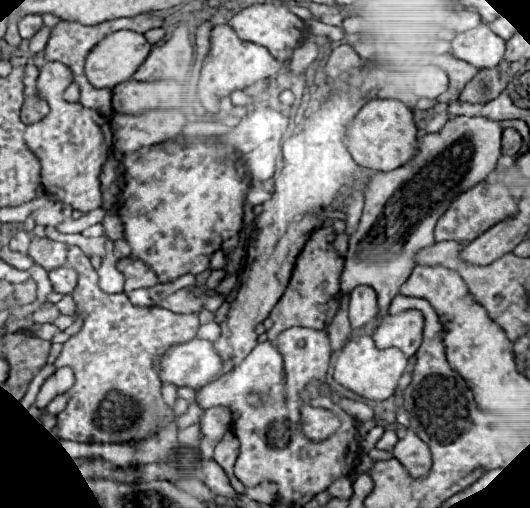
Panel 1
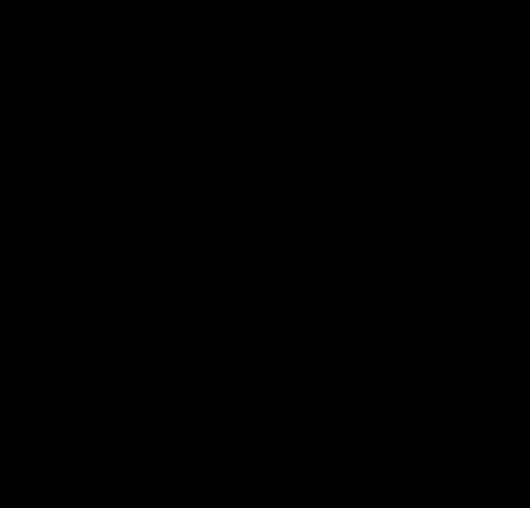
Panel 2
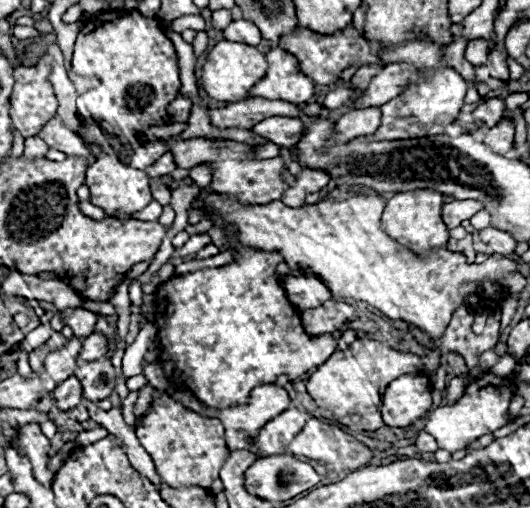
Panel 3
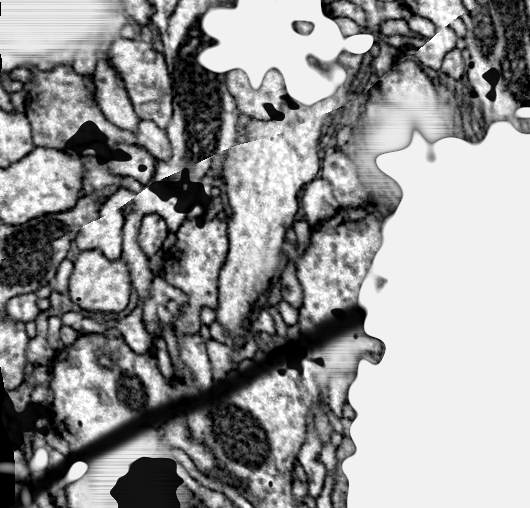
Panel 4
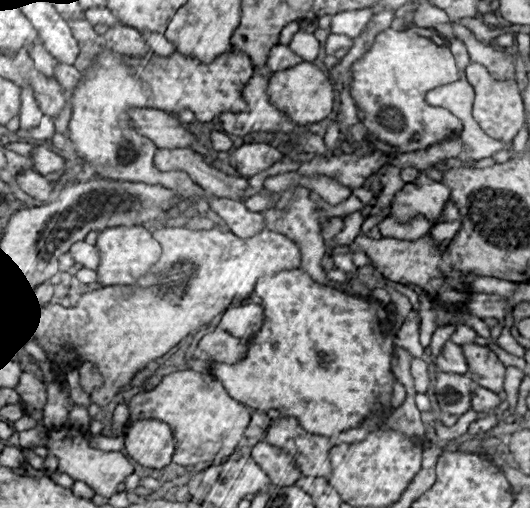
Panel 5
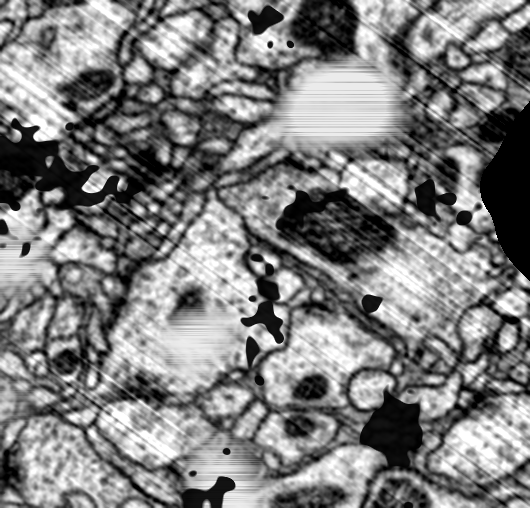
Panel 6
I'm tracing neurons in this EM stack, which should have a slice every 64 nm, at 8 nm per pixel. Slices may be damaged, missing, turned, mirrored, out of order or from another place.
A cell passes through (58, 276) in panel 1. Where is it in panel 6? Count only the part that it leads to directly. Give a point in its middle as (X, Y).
(68, 314)

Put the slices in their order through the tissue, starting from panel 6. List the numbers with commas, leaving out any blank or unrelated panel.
6, 5, 3, 4, 1

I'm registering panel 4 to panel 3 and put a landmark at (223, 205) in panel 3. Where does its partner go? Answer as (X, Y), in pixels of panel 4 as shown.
(233, 291)

